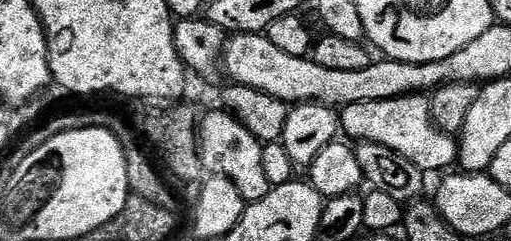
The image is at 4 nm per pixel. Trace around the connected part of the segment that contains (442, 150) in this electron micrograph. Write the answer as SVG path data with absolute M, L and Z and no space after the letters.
M423 95L345 105L339 113L339 124L342 132L352 137L350 138L352 142L368 141L374 145L389 147L389 151L397 151L397 155L405 155L409 163L417 163L417 167L427 175L439 172L442 174L450 170L456 164L459 155L456 138L442 133L433 123L431 102Z

